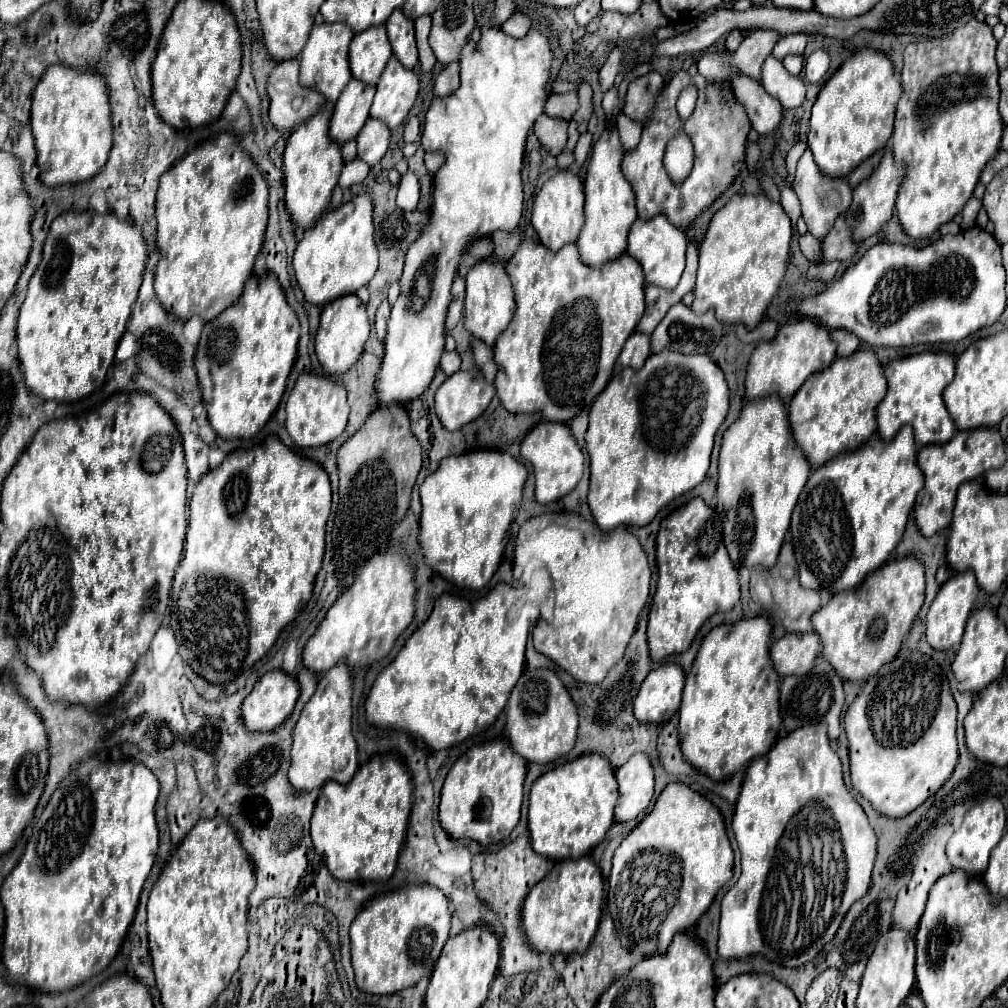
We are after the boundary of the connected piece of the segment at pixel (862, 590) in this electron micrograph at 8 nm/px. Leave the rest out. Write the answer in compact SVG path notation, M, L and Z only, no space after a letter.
M914 553L902 559L888 561L886 565L882 565L882 569L876 569L874 573L870 573L870 577L866 577L866 581L858 585L858 589L836 593L828 601L828 605L824 605L812 615L814 631L820 635L820 641L822 641L822 657L830 661L830 665L842 679L866 681L868 677L878 673L878 669L884 663L890 663L896 657L904 635L910 631L924 603L924 571L926 571L924 563Z

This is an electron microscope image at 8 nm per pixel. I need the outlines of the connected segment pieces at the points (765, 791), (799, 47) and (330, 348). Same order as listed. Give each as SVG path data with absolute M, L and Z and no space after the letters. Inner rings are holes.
M804 725L780 739L770 753L750 763L732 831L742 853L742 873L722 899L718 953L726 959L760 953L784 967L812 961L832 941L850 905L864 897L876 859L876 835L842 781L842 765L828 743L826 725ZM806 869L818 869L818 897L810 887L814 879L806 883Z
M798 33L798 35L786 35L778 41L778 45L773 49L773 56L777 59L784 59L788 54L803 55L808 43L808 35Z
M350 293L350 297L338 297L338 301L330 301L322 311L320 327L316 333L316 357L320 365L330 375L344 373L358 361L364 343L368 339L368 333L370 333L370 323L366 317L366 307L360 303L356 295Z

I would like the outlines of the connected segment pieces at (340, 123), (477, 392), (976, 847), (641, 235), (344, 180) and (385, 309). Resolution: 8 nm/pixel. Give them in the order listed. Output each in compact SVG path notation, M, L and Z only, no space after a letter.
M352 79L334 105L330 119L330 137L342 145L356 137L368 119L368 111L374 99L376 87Z
M460 369L436 391L436 415L448 431L456 431L482 415L492 397L494 385L484 381L480 371Z
M988 797L986 801L974 805L966 813L960 829L948 841L946 855L948 855L948 859L952 863L952 867L964 869L972 877L980 877L986 871L990 851L996 847L996 843L1000 841L1000 837L1004 833L1004 825L1006 825L1006 815L1004 815L1004 805L1000 803L1000 799Z
M654 215L648 221L636 221L632 225L626 253L630 253L642 265L644 275L646 275L646 285L660 285L666 289L674 289L684 271L686 245L688 241L682 229L674 227L664 215Z
M354 159L354 161L350 161L350 163L344 165L342 175L340 175L340 179L338 179L338 185L340 185L342 189L348 189L350 185L360 183L360 181L368 175L368 171L370 171L370 165L366 165L366 163L360 161L360 159Z
M384 299L382 305L380 305L378 311L376 311L376 335L378 335L380 341L386 339L386 325L388 325L388 319L390 319L390 305L388 305L388 301Z

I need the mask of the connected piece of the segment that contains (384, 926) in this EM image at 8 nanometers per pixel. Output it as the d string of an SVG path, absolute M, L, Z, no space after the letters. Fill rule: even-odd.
M405 885L402 889L389 892L386 896L376 896L369 900L363 907L362 913L356 915L350 927L352 939L352 967L356 975L356 983L366 993L386 995L396 993L406 987L414 987L422 975L428 975L438 955L448 939L450 933L450 907L448 897L432 885Z

